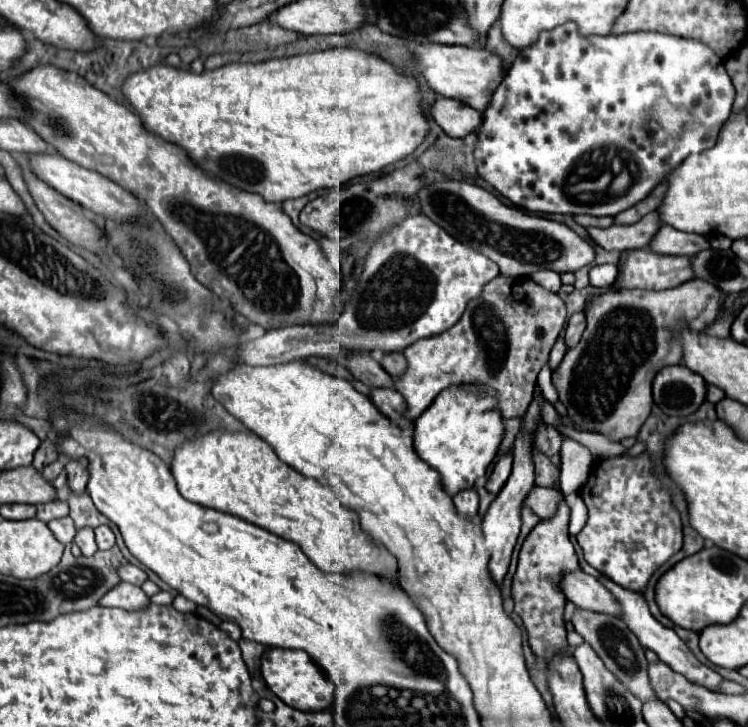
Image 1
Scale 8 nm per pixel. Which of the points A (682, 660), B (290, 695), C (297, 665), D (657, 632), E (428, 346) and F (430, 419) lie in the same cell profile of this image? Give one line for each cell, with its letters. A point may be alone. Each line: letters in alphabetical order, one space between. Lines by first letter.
A D
B C
E
F

